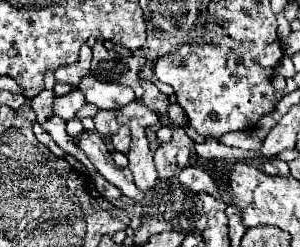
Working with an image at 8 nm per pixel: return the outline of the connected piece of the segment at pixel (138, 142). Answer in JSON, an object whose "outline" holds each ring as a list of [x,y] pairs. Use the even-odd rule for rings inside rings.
{"outline":[[[132,119],[128,123],[130,133],[132,133],[132,143],[130,143],[130,153],[128,153],[128,169],[134,173],[134,181],[136,185],[146,191],[150,187],[154,187],[154,183],[158,181],[158,173],[154,169],[154,161],[152,161],[152,151],[150,151],[150,143],[146,139],[146,129],[138,125],[138,119]]]}

